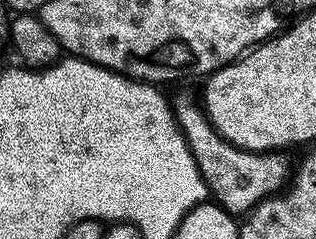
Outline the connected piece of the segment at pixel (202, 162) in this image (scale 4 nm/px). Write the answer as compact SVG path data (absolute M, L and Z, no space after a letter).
M186 94L180 95L178 99L175 97L172 109L178 128L182 131L184 140L200 168L203 180L206 181L206 189L222 209L227 210L232 216L242 216L257 202L262 202L283 189L288 178L285 153L242 150L239 146L224 140L214 130L197 97L189 98Z

